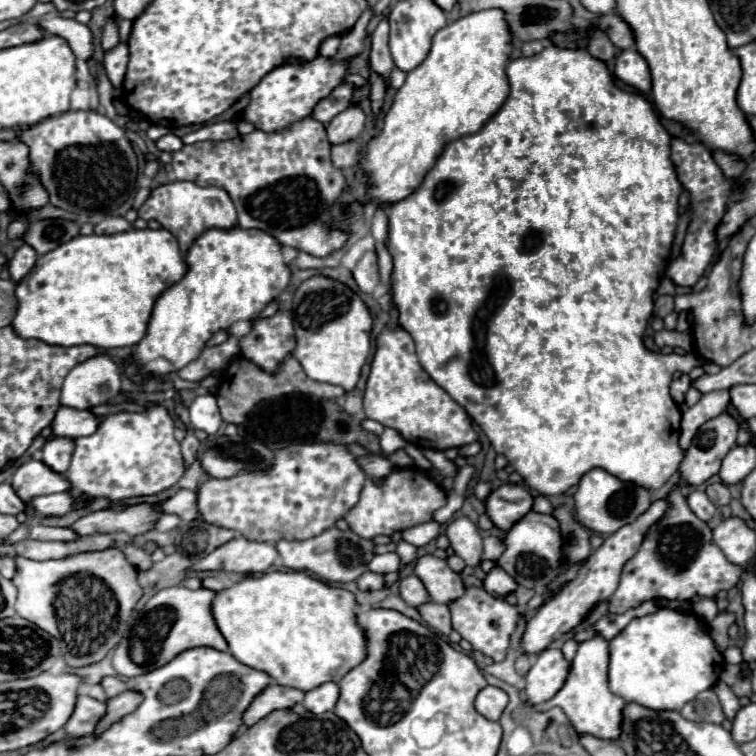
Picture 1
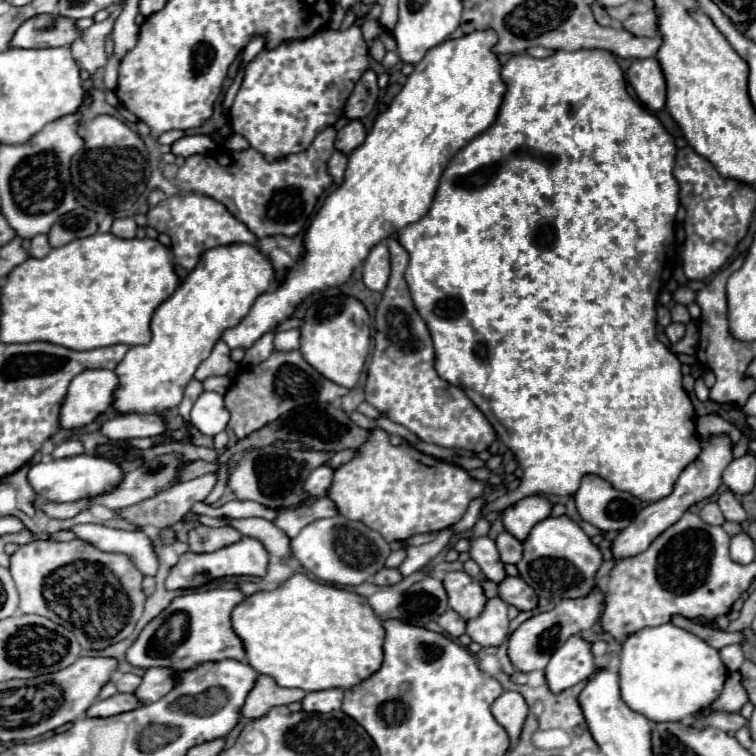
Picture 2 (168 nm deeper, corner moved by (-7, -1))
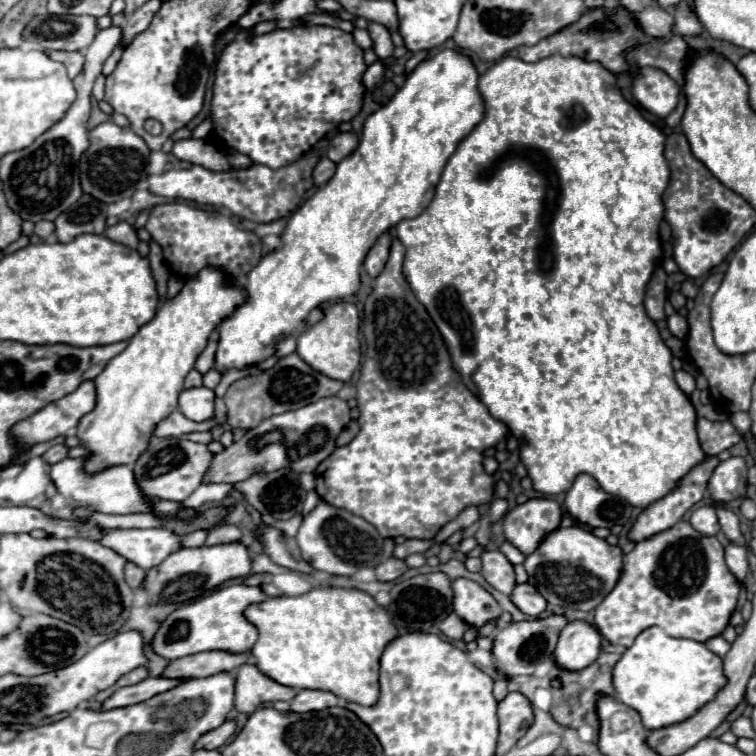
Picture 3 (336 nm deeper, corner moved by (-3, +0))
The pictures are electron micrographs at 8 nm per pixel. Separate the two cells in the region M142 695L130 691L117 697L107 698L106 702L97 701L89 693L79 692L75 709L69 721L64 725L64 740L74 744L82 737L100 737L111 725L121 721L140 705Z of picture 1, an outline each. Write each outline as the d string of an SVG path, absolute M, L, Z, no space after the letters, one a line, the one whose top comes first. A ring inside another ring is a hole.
M128 688L117 697L107 698L105 713L97 722L97 726L94 727L92 736L100 737L107 729L111 728L111 725L132 713L140 705L141 700L142 695L130 691Z
M79 692L75 709L63 728L64 740L74 744L82 737L92 736L94 727L97 726L105 710L106 702L95 700L89 693L83 695L83 692Z

